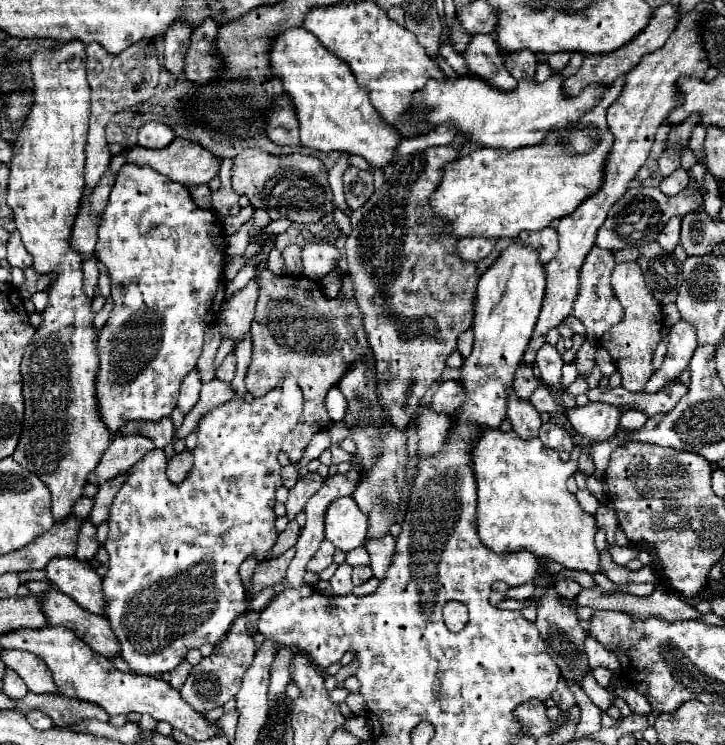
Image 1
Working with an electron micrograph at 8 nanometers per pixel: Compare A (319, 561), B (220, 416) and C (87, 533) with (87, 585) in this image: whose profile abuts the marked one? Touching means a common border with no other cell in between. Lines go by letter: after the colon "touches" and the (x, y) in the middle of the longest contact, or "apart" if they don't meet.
A: apart
B: touches (103, 596)
C: touches (80, 559)

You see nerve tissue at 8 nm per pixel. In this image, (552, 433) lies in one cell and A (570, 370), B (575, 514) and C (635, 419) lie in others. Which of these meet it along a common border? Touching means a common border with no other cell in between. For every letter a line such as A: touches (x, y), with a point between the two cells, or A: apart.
A: apart
B: touches (547, 446)
C: apart

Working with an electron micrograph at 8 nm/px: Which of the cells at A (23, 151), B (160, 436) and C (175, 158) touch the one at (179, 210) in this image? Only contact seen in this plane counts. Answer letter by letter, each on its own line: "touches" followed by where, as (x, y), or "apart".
A: touches (96, 389)
B: touches (142, 420)
C: touches (157, 172)

